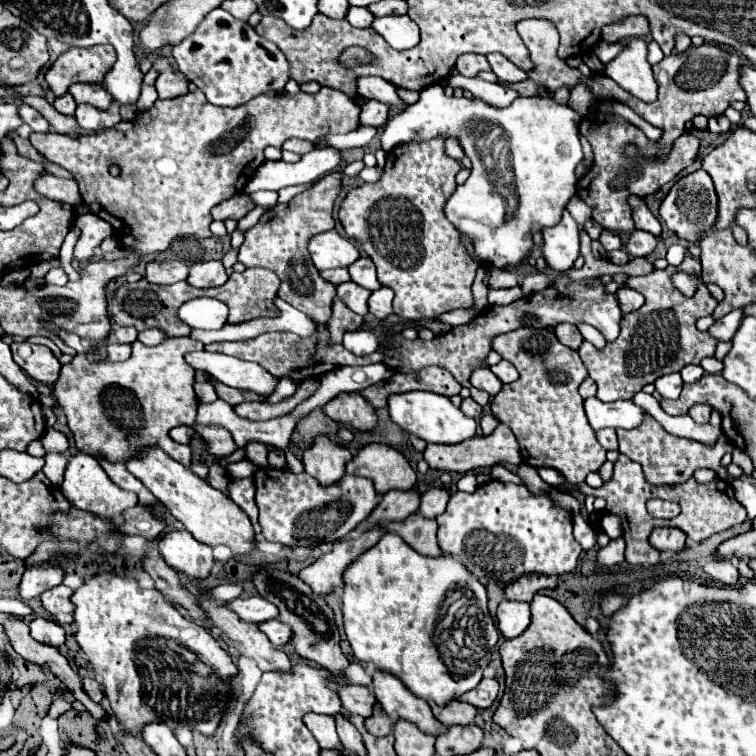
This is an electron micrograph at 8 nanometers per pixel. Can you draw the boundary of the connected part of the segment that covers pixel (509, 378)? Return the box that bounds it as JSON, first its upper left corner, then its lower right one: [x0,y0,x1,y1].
[491,360,519,384]

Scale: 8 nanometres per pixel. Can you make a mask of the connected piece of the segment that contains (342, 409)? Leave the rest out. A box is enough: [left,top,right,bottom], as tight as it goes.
[323,392,377,432]

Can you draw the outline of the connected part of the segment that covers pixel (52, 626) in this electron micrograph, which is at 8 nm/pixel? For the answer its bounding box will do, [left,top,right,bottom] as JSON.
[29,618,65,646]

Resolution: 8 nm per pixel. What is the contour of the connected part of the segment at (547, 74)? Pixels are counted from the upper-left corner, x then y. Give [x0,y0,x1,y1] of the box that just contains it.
[505,20,581,96]

